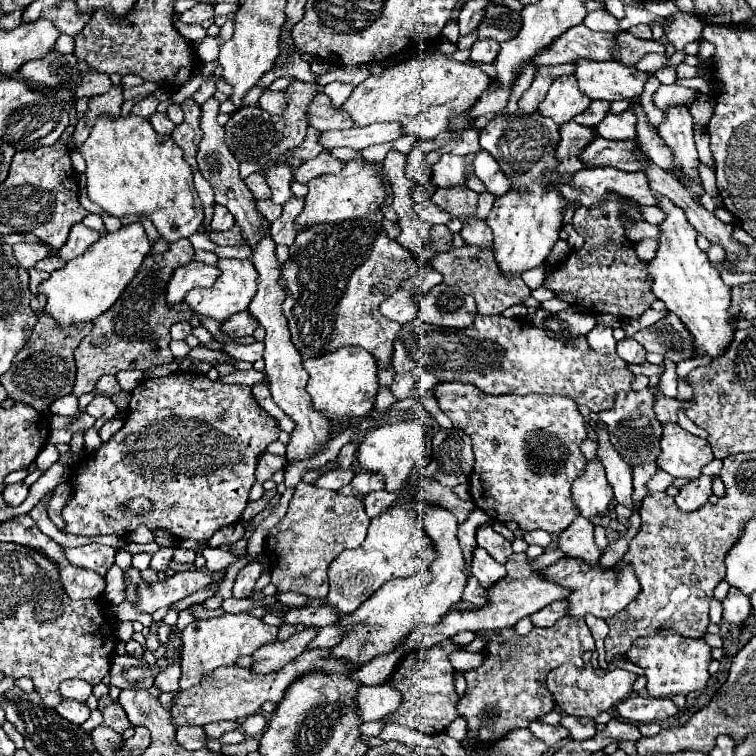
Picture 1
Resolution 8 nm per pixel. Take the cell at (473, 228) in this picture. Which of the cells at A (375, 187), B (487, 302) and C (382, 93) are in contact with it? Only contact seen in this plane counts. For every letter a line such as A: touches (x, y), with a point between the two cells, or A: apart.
A: apart
B: touches (478, 247)
C: apart

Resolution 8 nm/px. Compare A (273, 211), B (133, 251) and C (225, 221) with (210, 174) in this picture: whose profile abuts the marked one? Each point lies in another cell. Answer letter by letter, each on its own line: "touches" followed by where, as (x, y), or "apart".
A: touches (256, 208)
B: apart
C: touches (228, 211)

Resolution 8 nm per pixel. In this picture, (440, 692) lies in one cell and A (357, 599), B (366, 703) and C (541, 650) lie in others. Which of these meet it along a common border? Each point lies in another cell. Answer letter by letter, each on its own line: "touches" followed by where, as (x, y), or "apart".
A: apart
B: touches (399, 703)
C: touches (456, 707)

